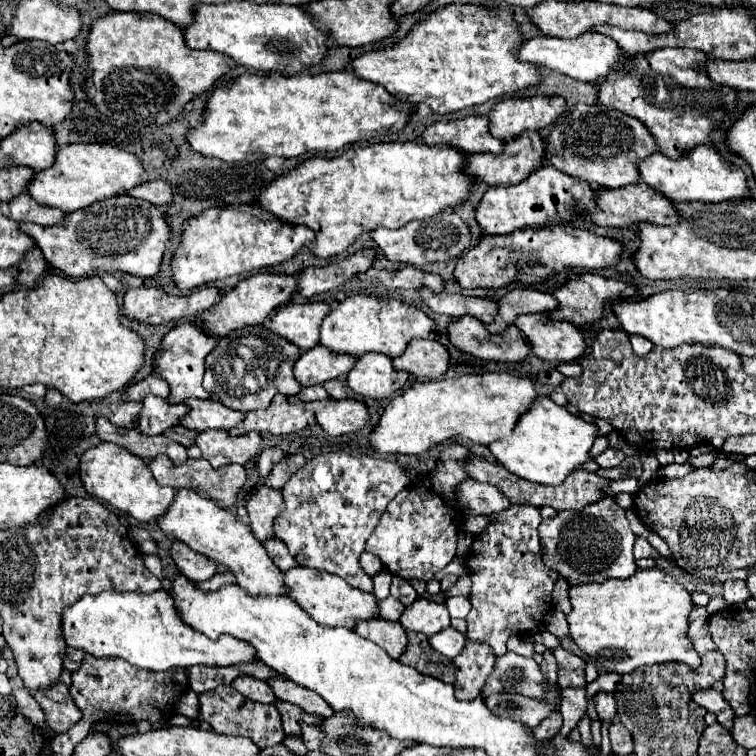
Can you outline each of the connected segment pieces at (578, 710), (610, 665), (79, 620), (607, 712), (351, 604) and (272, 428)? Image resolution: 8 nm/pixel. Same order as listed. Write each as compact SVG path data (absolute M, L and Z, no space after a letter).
M567 688L567 690L561 690L561 704L559 704L559 710L563 714L563 726L561 726L561 734L569 734L581 714L587 710L587 696L585 696L585 688Z
M657 568L637 570L627 580L611 578L601 584L571 586L569 598L573 606L567 616L571 638L607 670L625 674L639 666L663 662L681 662L693 670L701 666L701 658L687 636L689 614L695 604L673 576Z
M161 588L151 594L139 594L139 592L101 592L101 594L85 594L79 602L63 610L63 636L67 646L81 648L87 654L93 654L95 658L101 656L117 656L127 660L129 664L145 670L169 670L173 666L191 668L197 664L203 666L235 666L241 662L253 662L255 660L255 648L251 644L233 638L231 634L223 634L217 640L207 638L203 632L193 630L189 624L183 622L179 610L175 608L173 596Z
M599 692L599 694L595 696L595 708L597 708L597 714L599 714L599 720L601 720L601 722L611 722L611 720L617 716L613 694Z
M295 568L285 572L285 584L289 586L289 596L311 614L317 622L325 626L345 626L349 630L355 630L359 622L377 618L379 616L379 600L371 592L357 590L349 586L343 578L337 574L329 574L323 570L311 570L311 568Z
M275 394L273 402L265 410L251 410L245 414L243 426L247 430L255 430L261 434L291 434L301 432L309 426L309 420L315 418L303 402L289 402L287 396Z

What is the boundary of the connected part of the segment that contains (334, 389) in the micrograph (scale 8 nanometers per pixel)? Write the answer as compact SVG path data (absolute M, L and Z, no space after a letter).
M329 380L329 382L323 384L323 388L329 390L329 396L331 396L331 398L345 398L345 396L347 396L341 380Z

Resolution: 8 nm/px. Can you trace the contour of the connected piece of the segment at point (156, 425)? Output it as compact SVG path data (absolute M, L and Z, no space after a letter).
M147 396L143 400L143 410L139 414L137 428L147 436L157 436L163 434L167 428L175 426L187 412L187 404L169 404L163 398Z

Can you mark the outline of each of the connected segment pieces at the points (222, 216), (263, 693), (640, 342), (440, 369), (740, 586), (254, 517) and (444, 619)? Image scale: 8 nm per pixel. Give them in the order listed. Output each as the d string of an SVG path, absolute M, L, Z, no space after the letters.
M211 208L203 210L187 222L183 228L181 246L177 248L171 266L175 286L183 292L191 292L203 284L245 274L251 270L271 268L285 260L291 260L303 246L315 242L315 232L307 226L287 224L279 218L263 220L251 212L239 208Z
M239 676L235 678L235 682L231 684L235 690L239 690L245 698L253 700L253 702L261 702L261 704L275 704L277 696L273 694L271 686L263 680L251 678L251 676Z
M631 334L629 340L631 340L633 352L635 352L637 356L645 356L645 354L649 354L651 348L653 348L653 344L651 344L647 338L643 338L643 336L635 336L635 334Z
M415 340L401 356L393 358L393 366L423 380L437 380L449 368L449 352L437 340Z
M727 580L727 582L723 582L723 598L725 598L727 606L739 606L751 598L751 592L749 592L745 580Z
M263 484L259 490L251 494L247 502L247 512L251 518L251 528L261 542L275 538L273 520L283 512L283 508L285 508L285 502L279 490L273 490Z
M417 598L405 608L399 622L407 632L415 630L423 632L425 636L433 636L451 626L451 616L445 604L437 604L429 598Z

